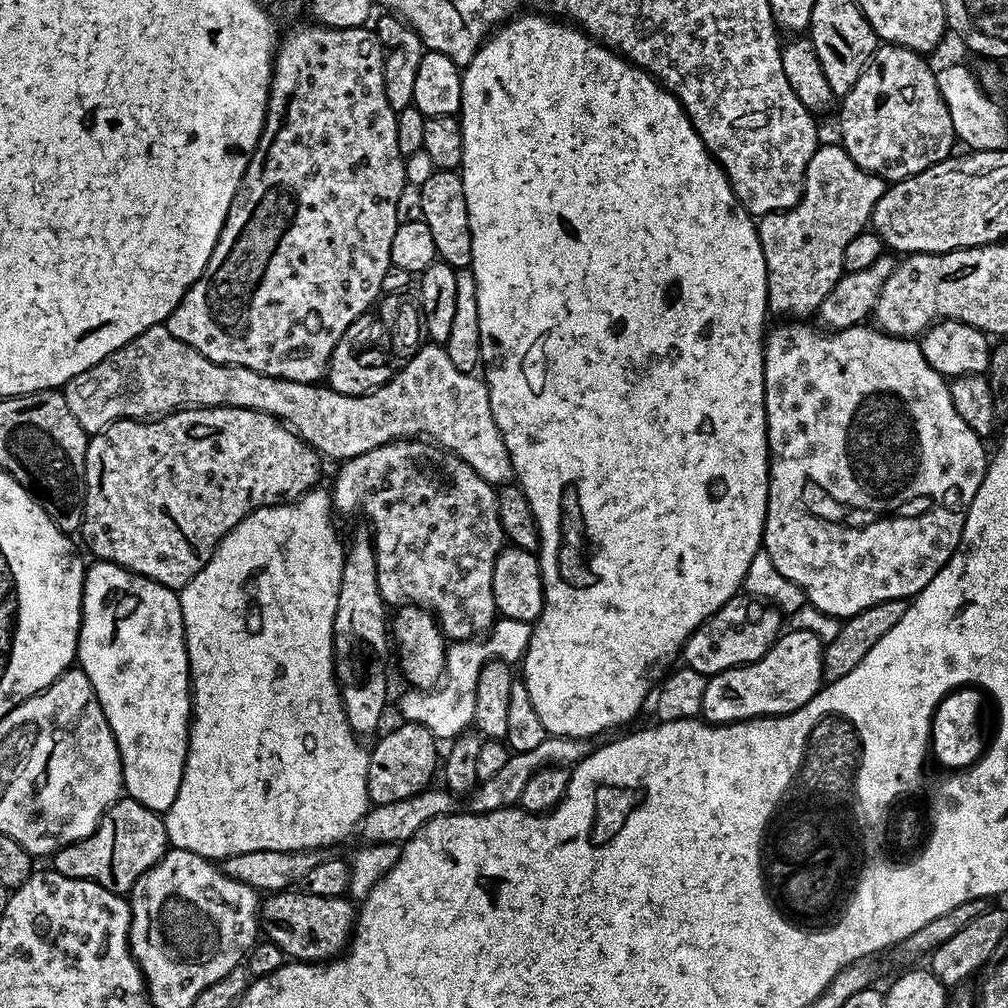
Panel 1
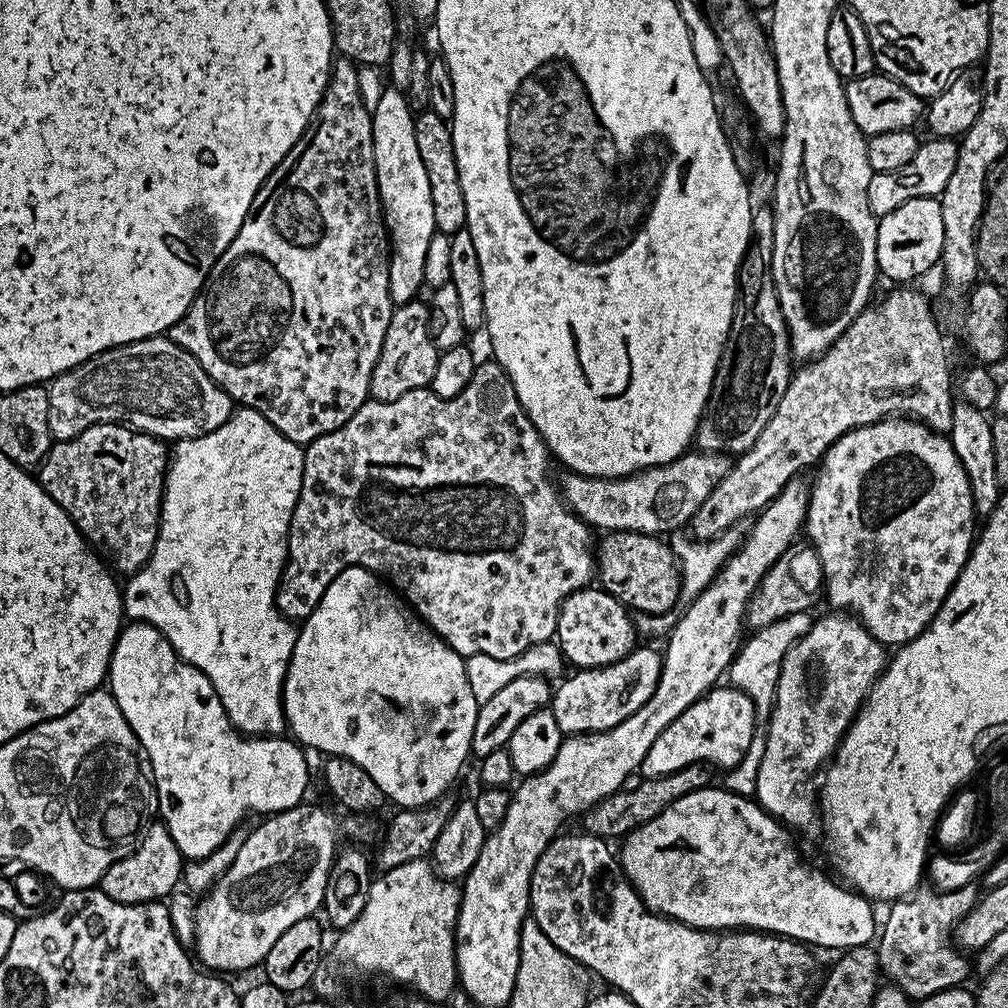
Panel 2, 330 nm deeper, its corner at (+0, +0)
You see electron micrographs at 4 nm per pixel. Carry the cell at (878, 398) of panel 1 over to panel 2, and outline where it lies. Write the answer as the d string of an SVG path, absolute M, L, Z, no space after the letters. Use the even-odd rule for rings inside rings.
M885 418L842 434L842 438L835 440L824 451L824 457L820 460L815 472L816 477L811 477L808 489L806 536L808 532L807 539L815 548L816 553L820 555L820 567L824 570L823 591L826 593L826 600L836 607L833 609L847 610L849 613L855 614L860 623L864 625L865 630L878 643L885 646L908 644L914 638L918 638L918 634L922 634L922 630L926 630L926 626L932 621L934 614L938 614L942 602L950 594L958 574L964 569L964 563L972 553L974 533L978 528L978 517L970 494L970 482L966 478L966 470L962 468L958 454L954 452L954 446L948 440L947 435L926 427L918 420Z

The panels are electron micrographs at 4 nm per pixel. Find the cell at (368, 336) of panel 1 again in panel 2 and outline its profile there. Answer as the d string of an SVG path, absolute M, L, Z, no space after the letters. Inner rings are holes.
M423 299L401 304L393 311L390 326L386 326L386 338L382 338L382 350L368 387L371 399L390 402L402 398L410 390L429 387L434 378L434 366L438 366L440 353L436 351L430 330L429 305Z

